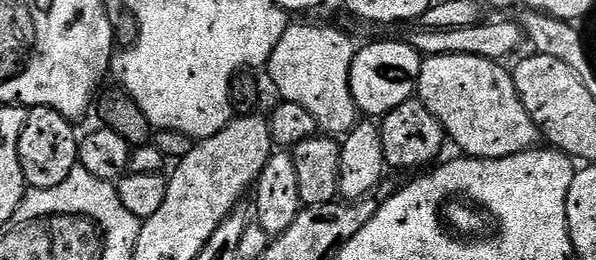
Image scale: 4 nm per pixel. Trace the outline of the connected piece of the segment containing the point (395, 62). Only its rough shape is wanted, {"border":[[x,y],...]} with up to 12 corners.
{"border":[[404,39],[357,48],[349,91],[380,119],[413,100],[422,54]]}

